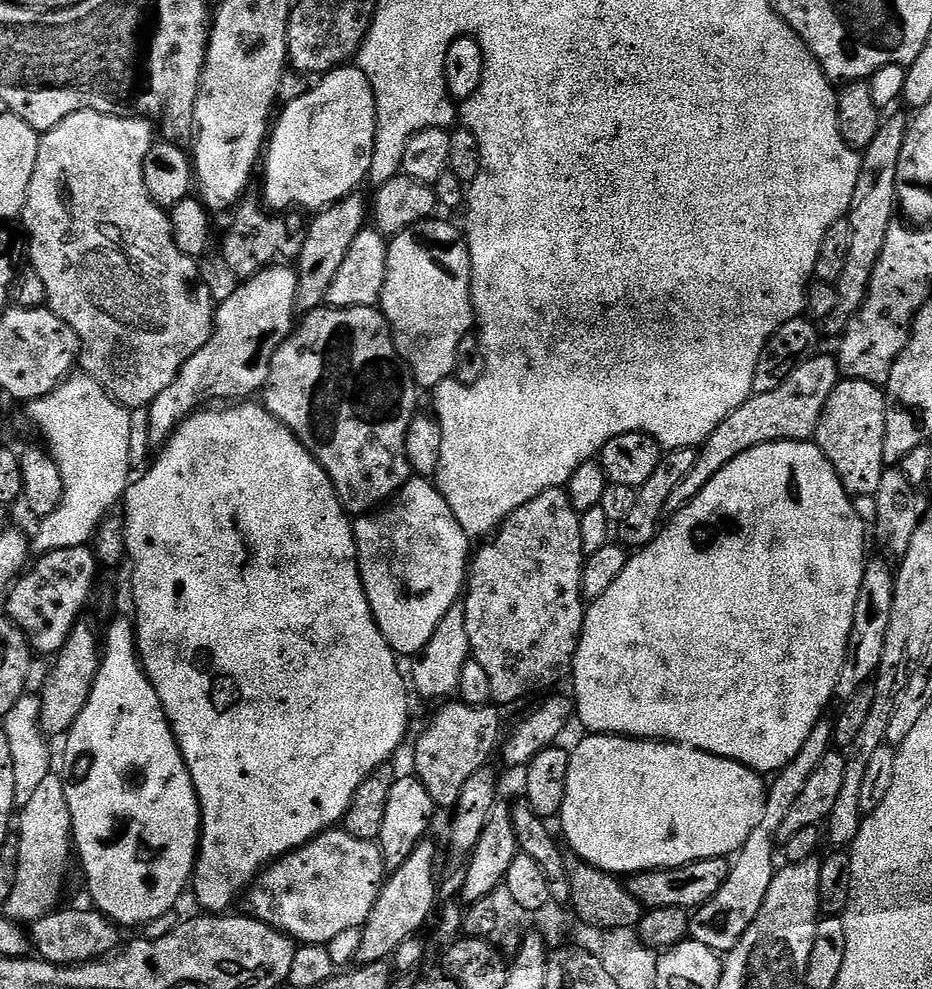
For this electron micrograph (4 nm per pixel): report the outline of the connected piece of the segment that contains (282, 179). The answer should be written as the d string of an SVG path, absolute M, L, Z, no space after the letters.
M356 66L336 68L321 80L324 81L317 88L302 93L285 108L280 117L275 117L266 140L266 151L262 156L263 203L280 212L287 208L330 208L339 200L353 195L359 189L356 187L360 183L363 185L368 178L372 145L376 139L376 99L372 97L372 88Z

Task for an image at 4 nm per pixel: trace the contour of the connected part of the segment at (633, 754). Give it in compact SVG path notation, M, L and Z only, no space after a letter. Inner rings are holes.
M588 734L585 735L585 740L577 746L576 749L571 749L568 757L568 773L566 774L566 794L564 801L560 807L560 815L558 823L560 828L564 831L564 836L568 839L568 844L572 847L571 851L580 859L586 861L588 864L593 864L595 868L601 868L603 872L610 872L613 874L621 874L620 872L628 872L627 874L635 874L637 872L654 872L661 868L677 868L683 864L693 864L696 860L705 860L706 858L728 858L733 854L739 852L742 845L746 842L746 838L750 838L750 830L754 830L754 826L758 826L758 818L762 818L762 810L766 806L766 798L768 797L766 791L766 780L759 772L755 772L753 768L748 768L744 764L739 764L737 760L728 760L724 756L711 756L708 752L699 752L697 748L686 748L682 744L674 744L671 742L657 742L654 740L642 740L639 738L629 738L626 736L610 736L607 734Z

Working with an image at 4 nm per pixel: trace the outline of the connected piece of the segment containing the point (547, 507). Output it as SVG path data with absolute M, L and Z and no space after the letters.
M551 488L545 492L540 492L538 498L526 502L526 506L514 510L505 518L491 540L492 544L482 545L477 552L475 549L466 569L466 591L462 596L462 606L464 604L462 623L468 639L468 651L471 659L476 660L478 666L482 666L482 670L486 672L486 678L490 684L489 697L493 701L497 700L497 702L495 701L497 705L512 704L515 700L530 695L531 692L540 692L543 688L554 687L563 676L565 679L572 671L572 657L576 655L576 647L580 644L580 631L584 628L586 615L586 604L580 601L580 596L582 597L580 575L584 569L586 553L580 547L580 516L576 509L572 507L572 503L568 499L568 493L564 488Z

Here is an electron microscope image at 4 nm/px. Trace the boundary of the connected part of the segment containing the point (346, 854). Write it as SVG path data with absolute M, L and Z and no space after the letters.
M329 830L321 832L295 852L287 852L269 864L252 881L246 893L249 908L247 911L263 924L268 924L284 935L292 937L293 941L326 946L345 930L363 928L366 918L370 918L370 910L374 910L374 902L378 902L378 894L384 886L385 879L384 856L380 853L379 843L354 838L343 830Z

